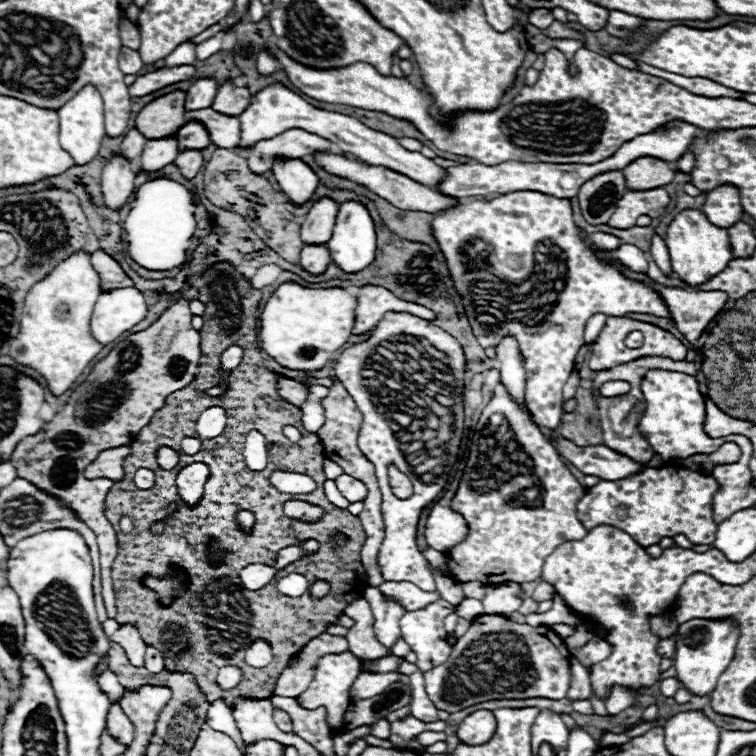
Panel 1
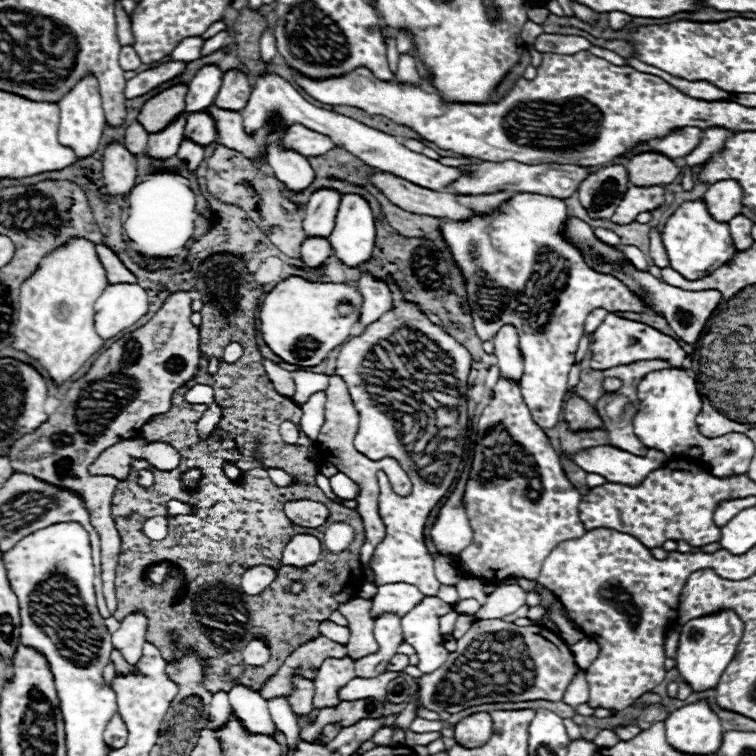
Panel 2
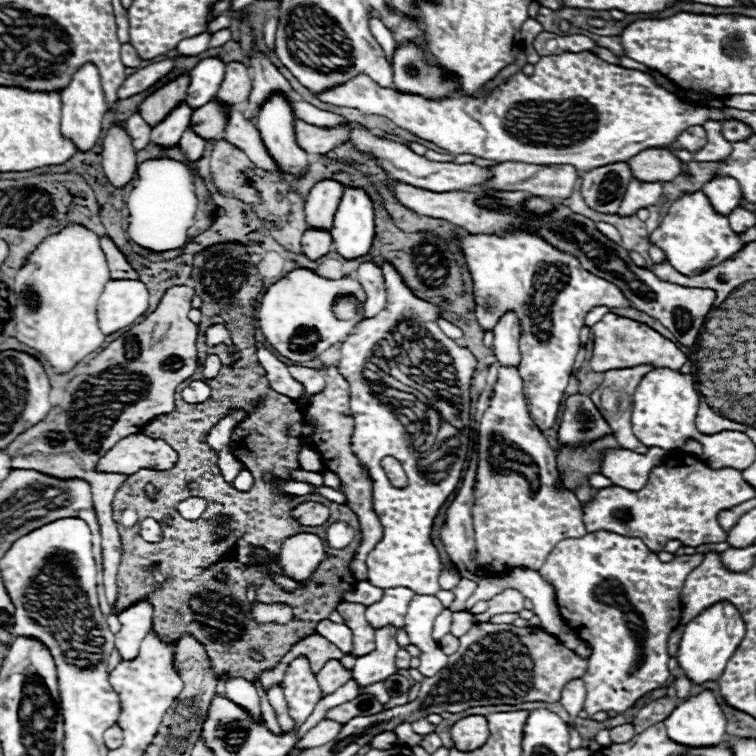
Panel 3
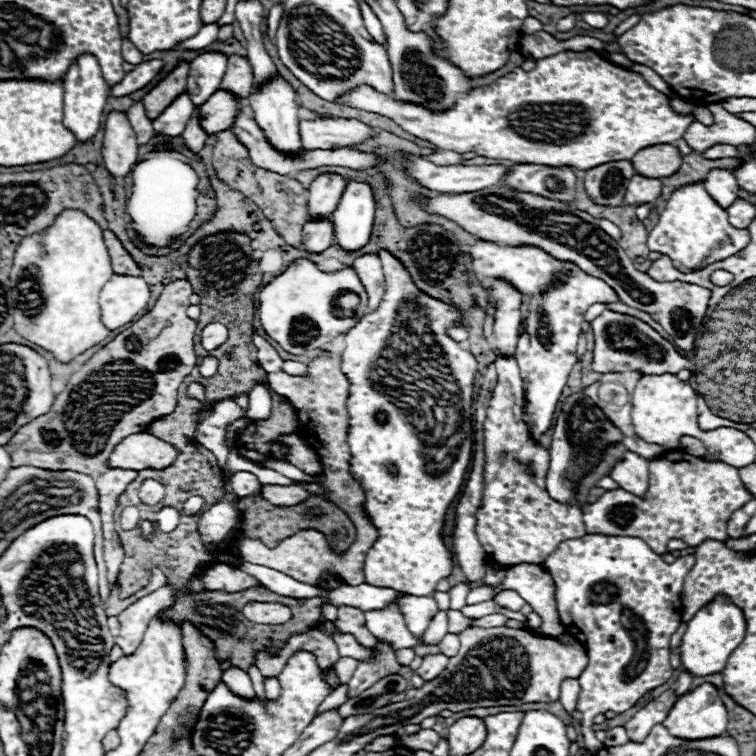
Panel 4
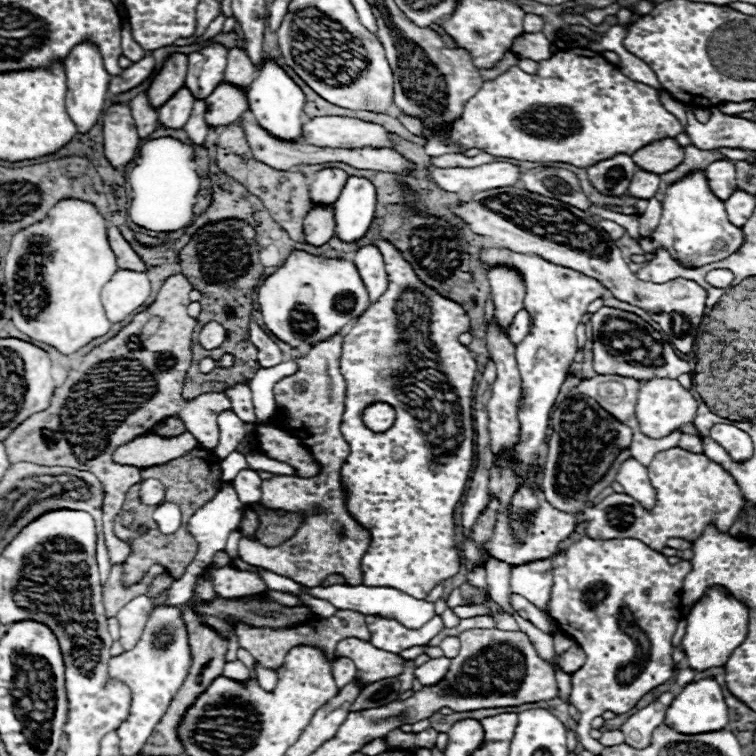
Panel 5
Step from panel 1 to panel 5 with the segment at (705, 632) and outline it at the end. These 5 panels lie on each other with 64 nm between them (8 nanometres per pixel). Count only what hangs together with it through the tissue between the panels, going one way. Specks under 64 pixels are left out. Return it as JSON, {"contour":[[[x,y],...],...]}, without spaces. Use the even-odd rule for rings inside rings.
{"contour":[[[708,590],[700,602],[694,604],[686,618],[686,634],[682,638],[682,650],[686,652],[688,666],[694,670],[706,670],[712,666],[724,666],[730,654],[744,642],[748,634],[748,606],[722,590]]]}

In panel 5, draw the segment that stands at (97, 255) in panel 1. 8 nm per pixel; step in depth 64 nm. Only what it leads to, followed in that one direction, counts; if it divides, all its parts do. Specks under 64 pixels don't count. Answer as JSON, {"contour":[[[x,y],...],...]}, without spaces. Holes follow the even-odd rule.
{"contour":[[[116,226],[108,228],[108,242],[112,252],[116,254],[116,262],[118,268],[126,268],[126,270],[146,270],[146,264],[142,262],[142,258],[132,250],[132,246],[124,240],[124,236],[120,234],[120,230]]]}

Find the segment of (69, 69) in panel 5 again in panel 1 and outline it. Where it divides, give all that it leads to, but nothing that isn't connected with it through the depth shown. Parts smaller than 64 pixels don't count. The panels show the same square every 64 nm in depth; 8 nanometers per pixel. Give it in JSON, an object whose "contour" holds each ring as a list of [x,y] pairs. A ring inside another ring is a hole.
{"contour":[[[84,86],[76,98],[70,98],[60,110],[60,146],[64,150],[68,150],[68,154],[72,154],[76,164],[86,164],[90,162],[98,150],[100,150],[100,142],[106,134],[104,130],[104,114],[102,114],[102,98],[100,92],[94,86]]]}

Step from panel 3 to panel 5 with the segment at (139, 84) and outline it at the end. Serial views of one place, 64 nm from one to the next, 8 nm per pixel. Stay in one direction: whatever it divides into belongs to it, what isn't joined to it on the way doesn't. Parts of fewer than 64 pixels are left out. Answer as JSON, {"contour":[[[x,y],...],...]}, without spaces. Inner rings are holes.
{"contour":[[[146,56],[146,58],[142,58],[140,62],[124,68],[122,74],[114,76],[114,78],[110,80],[110,84],[108,84],[108,92],[110,92],[110,94],[126,92],[126,90],[138,86],[140,82],[144,82],[152,72],[154,72],[154,58],[152,58],[152,56]]]}

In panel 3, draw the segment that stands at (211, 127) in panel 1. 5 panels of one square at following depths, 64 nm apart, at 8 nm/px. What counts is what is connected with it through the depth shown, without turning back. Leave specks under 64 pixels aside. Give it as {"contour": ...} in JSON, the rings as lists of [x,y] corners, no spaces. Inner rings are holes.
{"contour":[[[238,110],[230,112],[230,120],[224,130],[224,136],[228,142],[232,142],[240,150],[244,150],[258,168],[268,170],[268,172],[280,172],[276,166],[276,160],[268,154],[258,128],[250,120],[246,120],[242,112],[238,112]]]}

